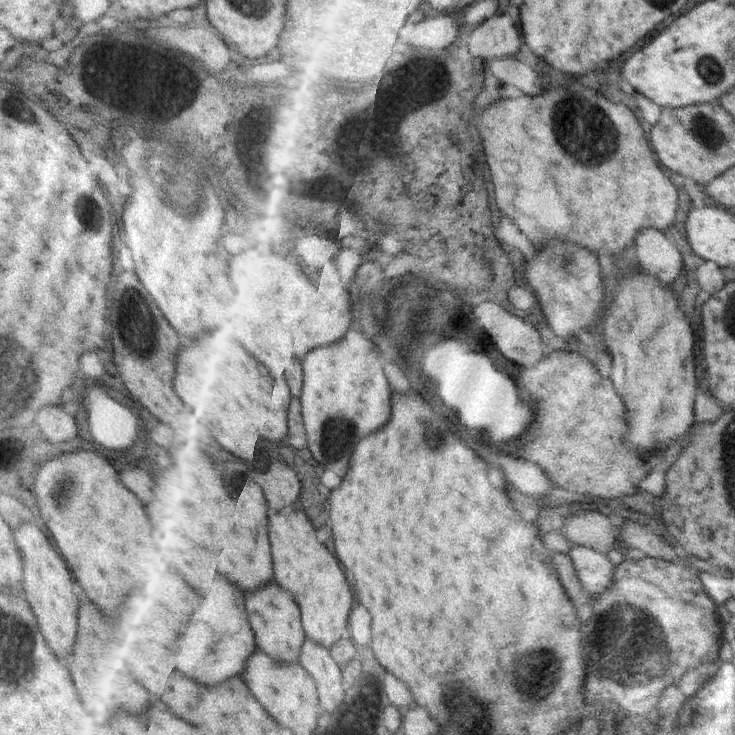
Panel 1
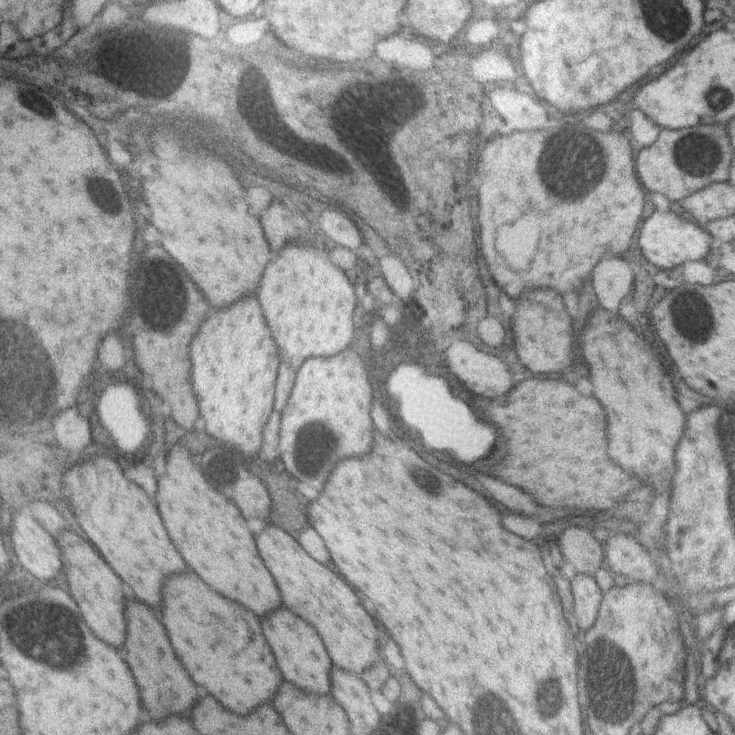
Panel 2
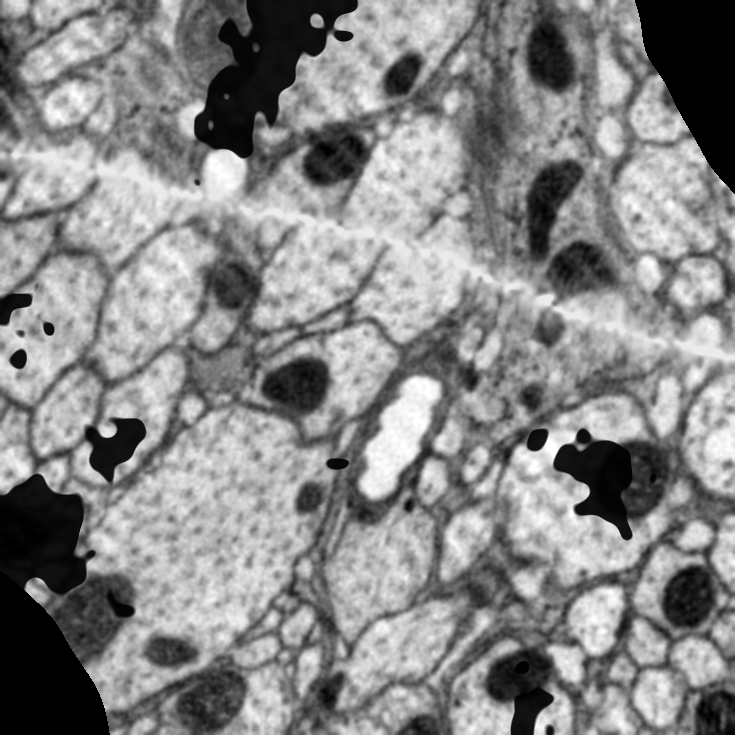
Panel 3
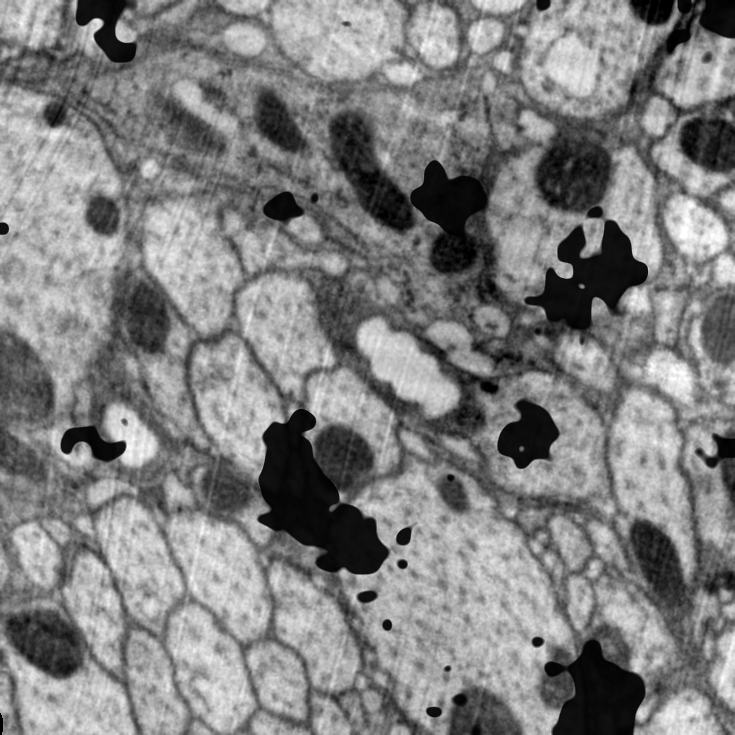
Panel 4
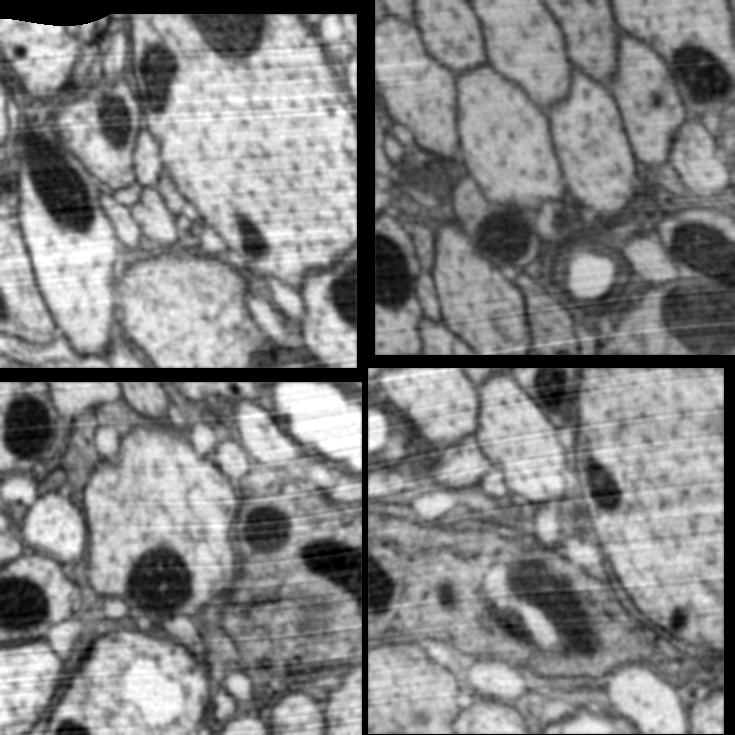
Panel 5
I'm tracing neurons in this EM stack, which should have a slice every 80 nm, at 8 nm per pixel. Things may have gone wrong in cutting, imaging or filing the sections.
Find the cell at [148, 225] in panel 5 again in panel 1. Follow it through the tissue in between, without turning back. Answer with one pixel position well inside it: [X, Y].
[592, 531]

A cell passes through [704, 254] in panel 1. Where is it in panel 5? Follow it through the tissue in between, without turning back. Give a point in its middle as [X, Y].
[53, 526]

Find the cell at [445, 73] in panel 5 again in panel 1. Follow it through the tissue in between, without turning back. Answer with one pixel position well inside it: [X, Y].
[304, 566]

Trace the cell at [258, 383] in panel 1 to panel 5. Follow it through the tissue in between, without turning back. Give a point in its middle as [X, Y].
[480, 308]

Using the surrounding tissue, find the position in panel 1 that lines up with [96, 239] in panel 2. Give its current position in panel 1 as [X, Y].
[86, 268]

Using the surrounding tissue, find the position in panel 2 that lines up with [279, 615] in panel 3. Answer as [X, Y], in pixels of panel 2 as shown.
[557, 563]

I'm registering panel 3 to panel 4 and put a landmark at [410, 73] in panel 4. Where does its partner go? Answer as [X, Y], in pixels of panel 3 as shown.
[648, 280]

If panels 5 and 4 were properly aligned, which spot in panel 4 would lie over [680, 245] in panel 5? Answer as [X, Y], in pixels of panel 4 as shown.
[50, 472]

